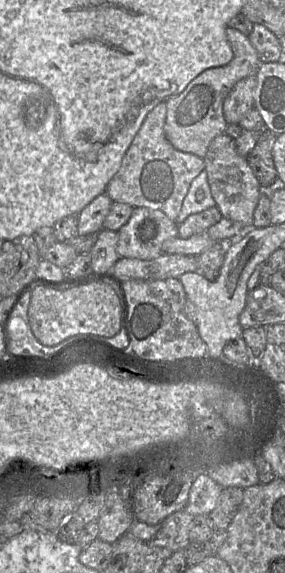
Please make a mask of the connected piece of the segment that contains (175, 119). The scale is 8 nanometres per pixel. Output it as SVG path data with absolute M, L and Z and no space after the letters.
M227 27L226 37L233 51L231 62L206 69L194 78L182 93L166 100L164 130L167 139L177 150L192 153L200 158L206 156L212 140L226 131L228 123L223 111L225 99L240 80L257 75L262 64L248 36Z

